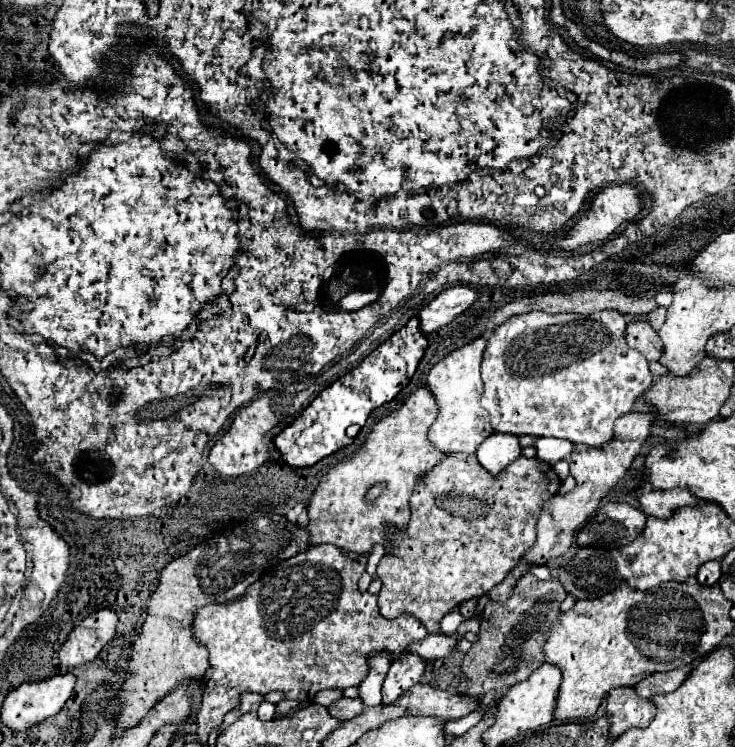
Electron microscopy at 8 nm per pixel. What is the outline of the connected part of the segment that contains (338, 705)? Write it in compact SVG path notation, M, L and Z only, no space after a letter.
M338 699L334 701L332 705L328 705L328 713L334 717L334 719L352 719L356 715L360 715L364 709L364 705L360 703L360 699Z

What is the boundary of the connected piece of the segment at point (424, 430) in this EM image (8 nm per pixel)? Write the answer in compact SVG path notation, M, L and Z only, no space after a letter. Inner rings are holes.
M420 387L420 389L416 389L410 397L408 397L408 401L398 409L398 411L394 411L394 413L390 413L388 417L384 417L384 419L380 419L374 427L372 427L372 431L370 431L370 435L368 435L368 439L366 439L366 443L360 447L360 451L358 453L354 453L350 459L346 459L346 461L340 461L336 467L332 467L324 477L322 477L322 481L318 483L318 487L316 487L316 491L312 493L312 497L310 497L310 501L308 501L308 517L310 517L310 523L308 523L308 533L310 533L310 545L312 547L316 547L316 545L322 545L322 543L332 543L332 545L336 545L336 547L340 547L340 549L344 549L344 551L350 551L350 553L358 553L358 555L368 555L370 551L372 551L372 547L376 545L376 543L382 543L384 547L386 547L386 543L384 543L384 531L388 531L388 527L386 527L386 523L394 523L396 527L406 527L408 525L408 519L410 519L410 511L408 511L408 499L410 499L410 495L412 495L412 491L414 491L414 485L440 461L440 459L444 459L444 453L440 453L440 451L436 451L434 447L432 447L432 443L428 443L428 427L430 427L430 423L436 419L436 405L434 405L434 399L432 399L432 393L428 391L428 387ZM376 483L384 483L386 487L384 487L384 491L380 493L380 497L376 499L376 501L368 501L366 499L366 493L368 493L368 489L372 487L372 485L376 485Z

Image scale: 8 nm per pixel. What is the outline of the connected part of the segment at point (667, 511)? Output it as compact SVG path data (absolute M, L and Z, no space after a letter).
M680 487L668 491L648 491L642 493L638 501L642 505L642 511L656 519L670 519L676 509L698 505L698 499L690 491Z

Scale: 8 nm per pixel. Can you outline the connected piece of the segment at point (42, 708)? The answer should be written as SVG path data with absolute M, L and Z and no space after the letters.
M62 673L62 675L54 675L50 679L44 681L34 681L34 683L22 683L16 689L12 689L2 705L2 723L14 731L26 731L28 727L32 727L38 721L44 721L52 715L56 715L62 705L70 699L72 691L76 685L76 677L72 673Z

